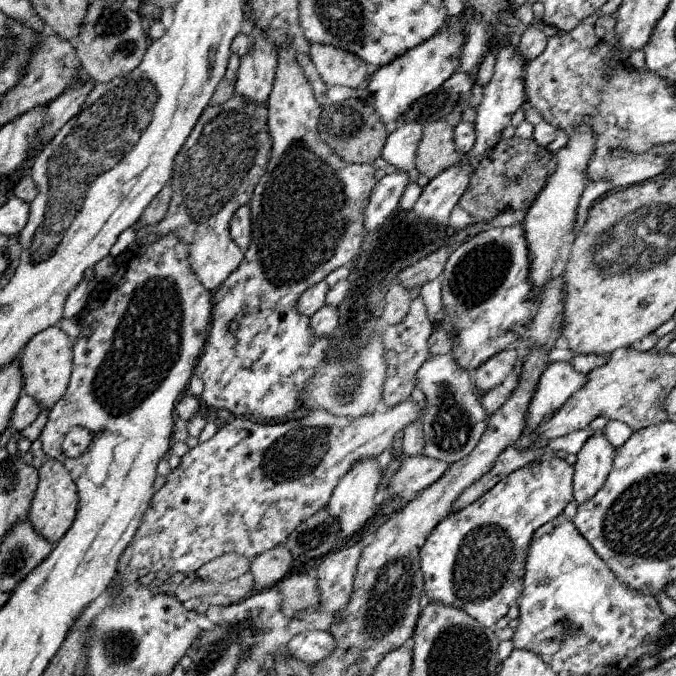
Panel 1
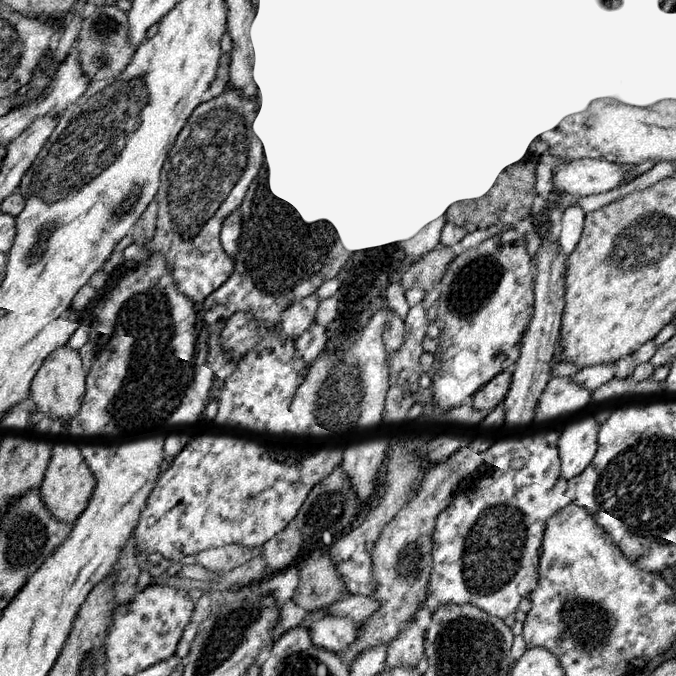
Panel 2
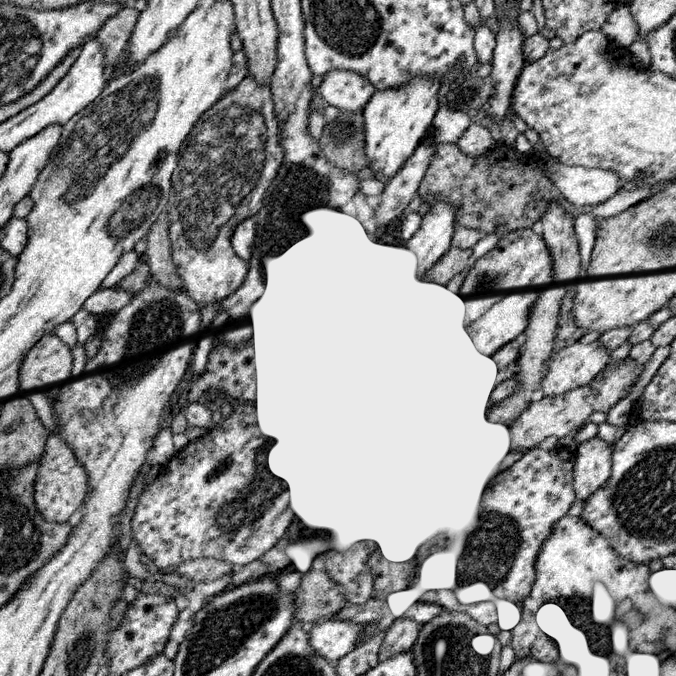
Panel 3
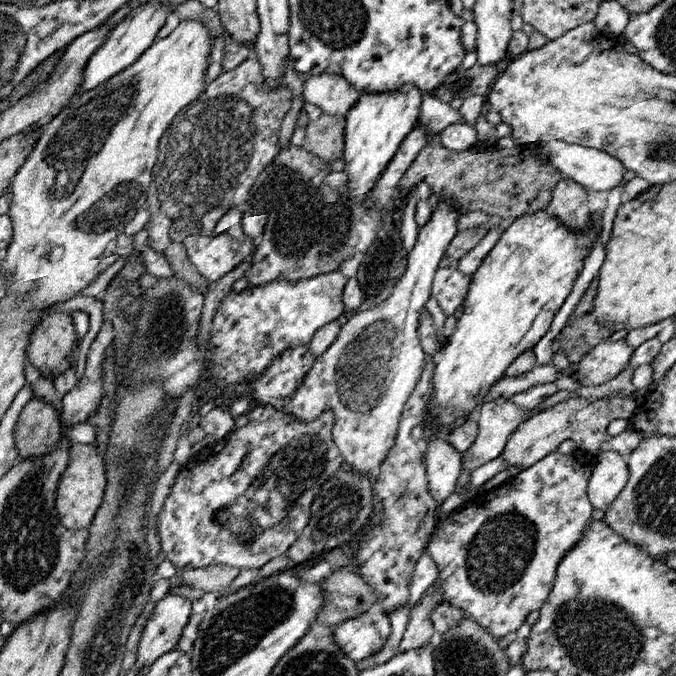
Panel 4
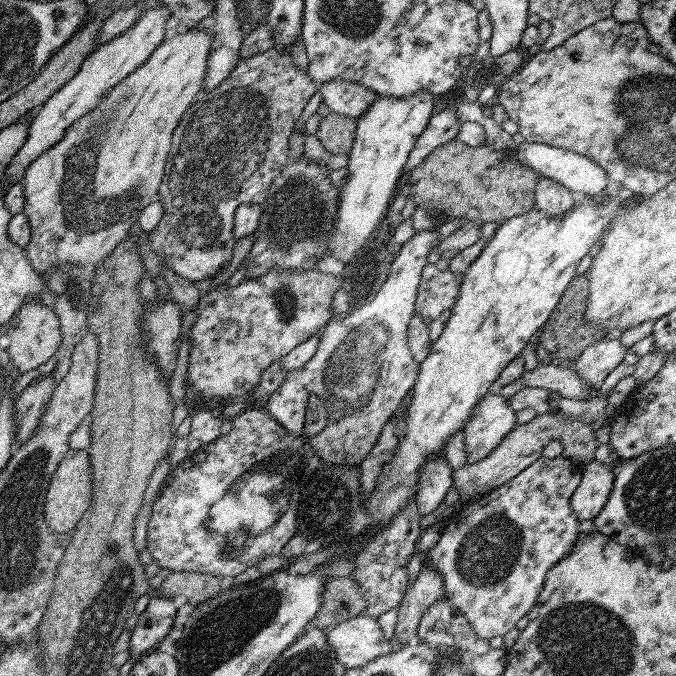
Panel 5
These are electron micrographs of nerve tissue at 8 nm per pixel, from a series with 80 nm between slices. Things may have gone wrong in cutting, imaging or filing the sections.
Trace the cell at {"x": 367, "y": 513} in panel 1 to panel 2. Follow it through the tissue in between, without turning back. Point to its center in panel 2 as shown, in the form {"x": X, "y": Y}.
{"x": 342, "y": 408}

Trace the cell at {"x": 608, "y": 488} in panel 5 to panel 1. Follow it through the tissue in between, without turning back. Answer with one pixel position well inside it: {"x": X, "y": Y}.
{"x": 591, "y": 469}

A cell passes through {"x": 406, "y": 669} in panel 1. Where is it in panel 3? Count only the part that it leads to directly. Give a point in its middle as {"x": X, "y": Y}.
{"x": 401, "y": 636}

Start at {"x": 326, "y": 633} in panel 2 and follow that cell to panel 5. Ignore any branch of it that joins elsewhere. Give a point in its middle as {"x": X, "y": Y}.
{"x": 357, "y": 642}

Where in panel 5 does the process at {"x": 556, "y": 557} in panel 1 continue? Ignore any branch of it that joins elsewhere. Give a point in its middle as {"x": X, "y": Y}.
{"x": 612, "y": 632}

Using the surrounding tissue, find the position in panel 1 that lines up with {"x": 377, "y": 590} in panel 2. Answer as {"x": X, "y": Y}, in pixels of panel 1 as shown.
{"x": 367, "y": 602}

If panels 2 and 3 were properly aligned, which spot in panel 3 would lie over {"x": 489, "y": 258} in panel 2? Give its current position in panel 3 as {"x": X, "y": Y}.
{"x": 502, "y": 259}

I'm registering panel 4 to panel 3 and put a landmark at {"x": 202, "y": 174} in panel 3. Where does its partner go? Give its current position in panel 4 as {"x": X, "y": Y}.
{"x": 185, "y": 167}

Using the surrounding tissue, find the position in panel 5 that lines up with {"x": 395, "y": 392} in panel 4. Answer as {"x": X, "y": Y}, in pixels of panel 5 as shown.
{"x": 381, "y": 397}

